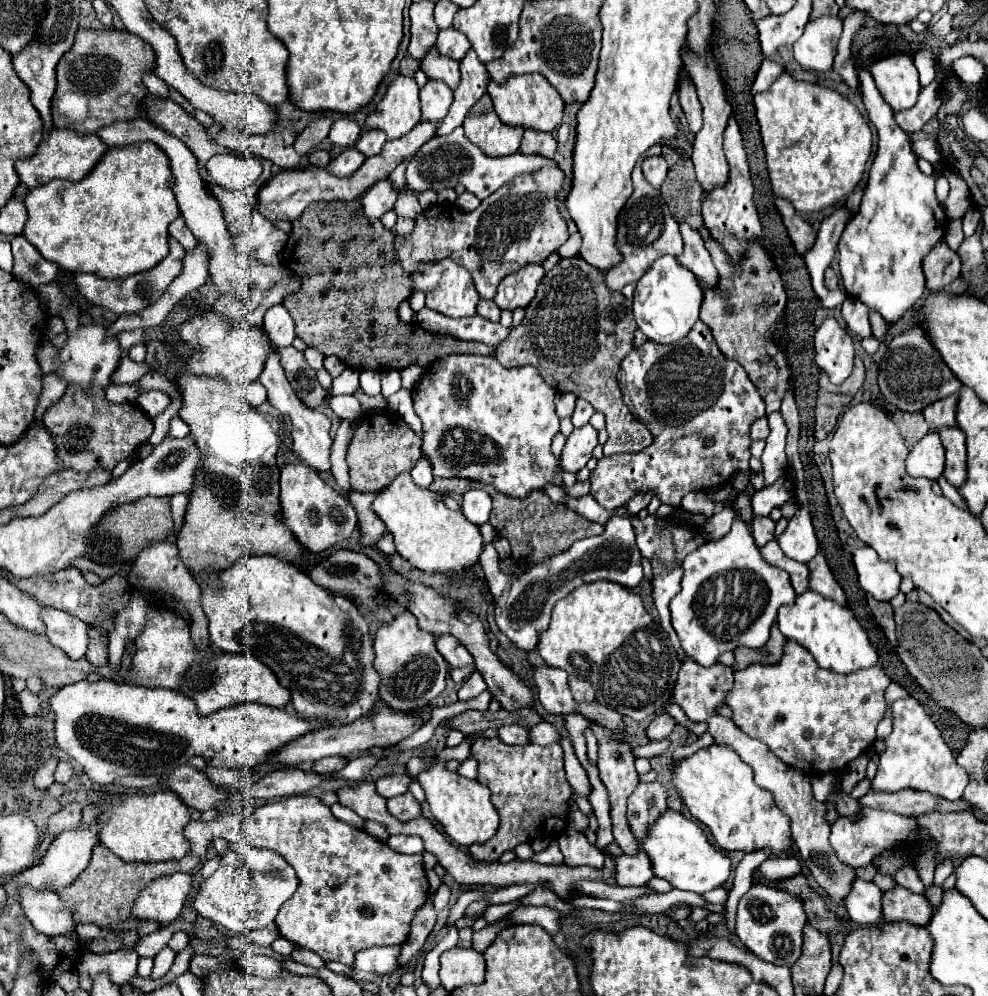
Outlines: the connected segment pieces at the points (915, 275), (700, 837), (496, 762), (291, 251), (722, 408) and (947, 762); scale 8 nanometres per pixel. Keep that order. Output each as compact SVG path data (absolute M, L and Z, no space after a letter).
M858 70L862 100L870 122L878 130L878 152L870 168L868 184L858 214L848 222L848 230L838 244L840 274L850 296L878 310L886 322L900 320L926 292L920 270L922 256L944 236L946 216L942 212L942 230L936 212L940 202L934 194L934 176L926 176L916 166L908 134L896 124L890 104L878 92L872 74Z
M666 810L664 816L652 826L652 832L648 840L642 844L648 856L652 856L654 872L658 878L664 878L672 884L672 888L688 890L696 894L706 894L714 888L724 886L724 882L730 878L732 862L728 856L724 856L720 850L716 850L700 830L700 826L694 820L688 820L682 812Z
M478 738L470 754L478 760L478 782L492 792L492 804L500 814L500 828L486 844L472 844L474 860L494 862L502 852L538 838L558 838L566 830L572 790L564 776L564 752L558 742L550 746L506 746L496 738Z
M332 200L332 202L324 202L324 206L308 206L306 212L302 212L302 216L292 224L292 232L290 232L290 238L288 238L288 244L286 244L286 250L284 250L284 256L282 256L284 264L296 272L300 278L302 278L302 286L292 294L288 296L288 300L284 302L286 310L292 314L294 318L294 326L296 326L296 334L312 348L320 350L324 356L338 356L344 364L348 364L350 368L358 368L358 370L374 370L374 372L386 372L386 368L390 370L400 370L400 368L406 368L410 364L422 364L422 366L430 366L434 360L438 358L444 358L448 354L490 354L490 346L486 344L476 344L476 342L462 342L462 340L456 340L452 336L434 336L432 332L424 330L422 327L414 329L413 324L400 322L398 320L398 314L396 314L396 308L402 300L406 300L410 294L412 294L412 288L410 288L410 282L408 282L408 274L404 272L402 264L396 260L394 256L394 232L384 228L380 220L368 220L362 212L362 204L360 200L350 200L350 202L340 202L340 200Z
M698 320L692 332L688 332L688 336L676 344L664 346L648 340L644 346L634 348L620 364L618 382L624 404L640 422L650 428L654 440L638 454L614 454L598 460L596 470L590 474L590 494L598 500L600 506L608 510L624 506L632 492L638 490L654 490L664 504L678 506L688 492L716 488L720 484L726 484L734 472L750 470L748 428L756 418L762 418L766 414L764 402L744 368L728 360L718 350L710 328L704 322Z
M908 696L894 702L892 718L894 730L884 740L884 752L878 754L878 771L871 780L871 789L874 792L898 792L904 788L912 788L936 792L946 800L962 798L962 792L968 786L968 774L956 764L956 756L942 740L940 730L936 728L934 720L924 712L924 708L912 696Z

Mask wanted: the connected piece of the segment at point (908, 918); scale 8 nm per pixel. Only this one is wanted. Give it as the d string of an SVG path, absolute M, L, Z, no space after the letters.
M894 886L882 896L882 920L884 922L910 922L924 926L932 906L922 894L914 894L902 886Z

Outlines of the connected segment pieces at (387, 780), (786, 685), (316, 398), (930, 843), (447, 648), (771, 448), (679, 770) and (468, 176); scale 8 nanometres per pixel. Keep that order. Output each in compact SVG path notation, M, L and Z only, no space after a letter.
M390 774L390 776L382 776L376 782L376 790L380 792L380 796L392 798L392 796L408 792L410 782L412 782L412 778L408 774Z
M788 640L788 644L784 646L784 656L778 664L772 666L752 664L744 670L734 672L734 680L736 680L734 688L726 700L726 704L734 712L732 716L734 724L750 738L764 742L768 750L784 764L802 770L806 774L832 772L832 770L840 772L846 768L850 760L870 750L870 746L876 742L876 724L886 710L884 690L890 684L890 678L878 664L850 674L822 670L814 662L812 654L792 640Z
M276 348L280 354L280 364L286 372L286 378L290 380L296 396L308 406L308 408L318 408L324 400L324 390L316 380L316 372L308 366L306 358L302 352L296 348Z
M866 808L864 810L864 820L860 822L850 822L844 820L842 816L832 824L832 834L830 834L830 844L838 856L840 862L858 868L858 866L866 866L868 862L874 862L876 856L882 854L910 854L910 862L918 874L918 878L922 880L922 884L926 888L930 888L934 884L934 870L936 870L936 840L932 840L930 836L924 834L924 828L920 828L920 824L910 818L910 816L900 816L896 812L884 812L884 810L874 810L874 808Z
M436 636L436 646L450 666L454 666L454 668L470 666L474 670L472 654L454 636Z
M772 412L766 416L770 434L766 438L766 448L762 454L762 476L764 476L764 486L772 486L778 478L786 474L786 422L780 412Z
M712 744L672 764L670 782L690 814L710 828L722 850L752 852L768 848L772 856L782 856L790 850L790 820L776 808L772 794L754 784L752 768L732 748Z
M456 128L454 132L450 132L446 136L428 140L416 152L416 156L412 158L412 164L408 166L408 186L412 190L432 188L438 192L442 188L454 188L458 182L458 184L466 186L466 190L470 190L476 198L484 200L492 192L502 188L504 184L510 184L514 180L514 176L534 174L534 172L542 170L544 166L556 166L556 160L544 158L540 154L522 154L522 152L514 152L514 154L502 156L502 158L486 156L478 146L474 146L472 142L468 142L464 138L462 128Z

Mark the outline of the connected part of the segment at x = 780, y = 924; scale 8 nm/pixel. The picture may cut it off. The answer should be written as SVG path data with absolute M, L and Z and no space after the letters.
M758 884L752 886L740 898L736 914L736 936L746 946L746 950L750 950L752 954L770 964L786 968L792 968L792 964L796 964L802 952L804 926L806 926L806 912L802 902L784 890Z

